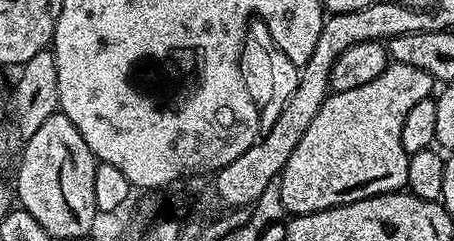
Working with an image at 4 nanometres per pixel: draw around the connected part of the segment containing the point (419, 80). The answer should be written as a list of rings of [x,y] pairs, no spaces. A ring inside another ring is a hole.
[[[392,62],[374,82],[328,95],[318,114],[314,114],[310,130],[302,134],[302,142],[294,146],[290,162],[279,174],[285,213],[304,216],[338,204],[401,191],[407,182],[410,155],[402,146],[402,122],[406,122],[406,113],[417,102],[429,99],[433,92],[434,81],[426,70]]]

